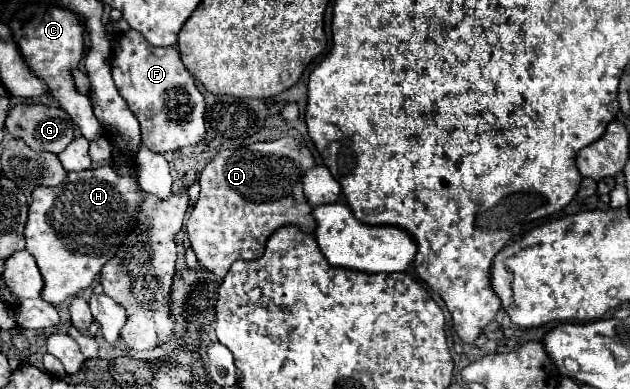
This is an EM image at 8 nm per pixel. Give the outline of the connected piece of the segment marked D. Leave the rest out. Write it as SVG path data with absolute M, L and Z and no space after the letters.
M293 137L221 151L199 175L199 201L185 227L203 267L223 277L233 261L261 257L267 237L277 227L289 223L299 225L305 233L313 233L317 221L301 187L301 179L309 167L315 167L311 151Z

